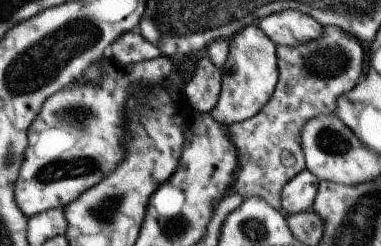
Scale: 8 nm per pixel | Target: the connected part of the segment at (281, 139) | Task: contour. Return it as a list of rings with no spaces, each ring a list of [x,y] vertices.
[[[329,26],[324,28],[324,35],[307,45],[278,46],[280,78],[271,98],[263,110],[244,122],[230,126],[232,140],[238,147],[240,172],[238,180],[232,185],[230,195],[240,193],[247,198],[258,197],[268,200],[274,208],[282,210],[282,194],[284,187],[306,169],[306,157],[303,147],[303,131],[307,123],[319,114],[331,115],[336,113],[337,100],[351,91],[362,78],[365,67],[365,51],[355,37],[347,37],[341,28]]]

